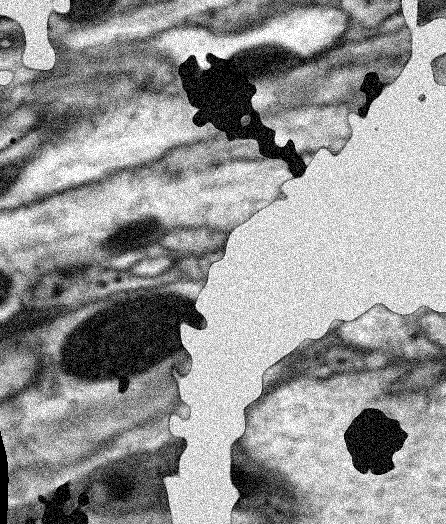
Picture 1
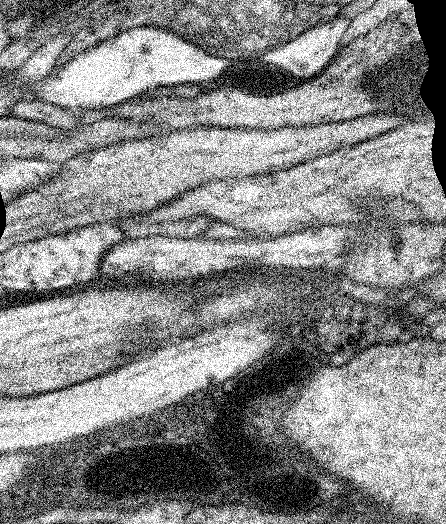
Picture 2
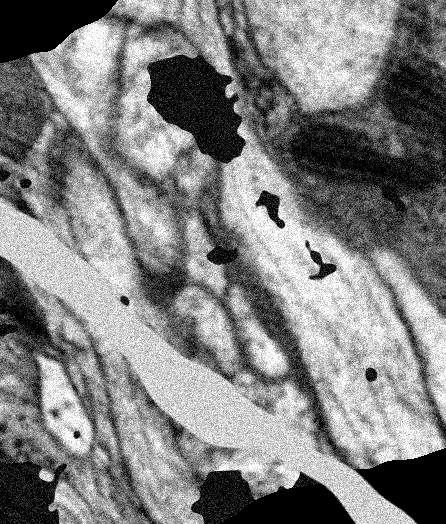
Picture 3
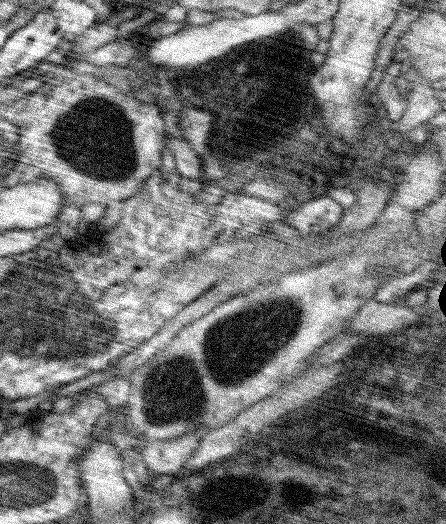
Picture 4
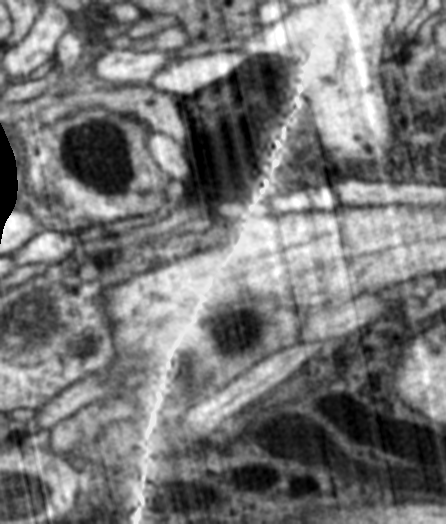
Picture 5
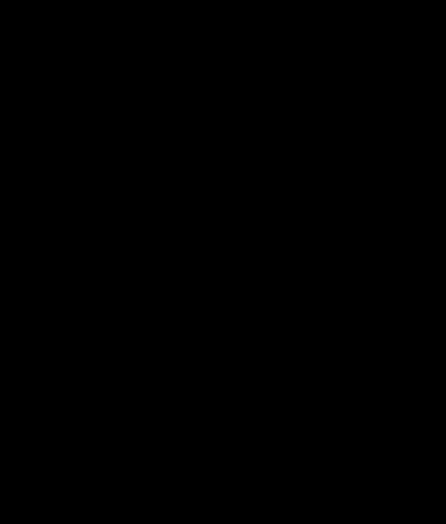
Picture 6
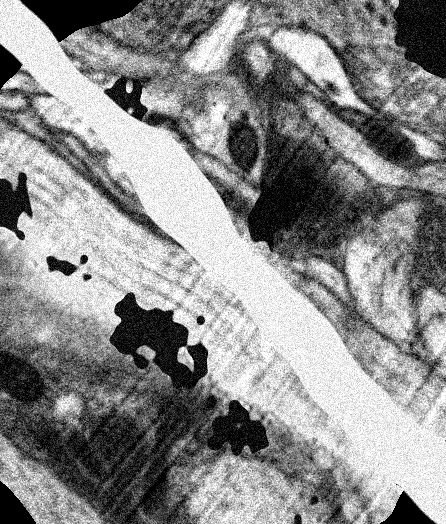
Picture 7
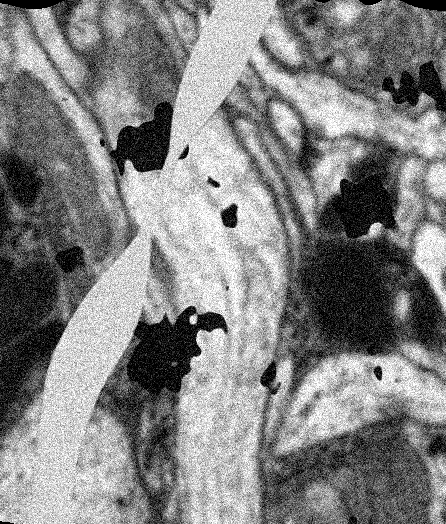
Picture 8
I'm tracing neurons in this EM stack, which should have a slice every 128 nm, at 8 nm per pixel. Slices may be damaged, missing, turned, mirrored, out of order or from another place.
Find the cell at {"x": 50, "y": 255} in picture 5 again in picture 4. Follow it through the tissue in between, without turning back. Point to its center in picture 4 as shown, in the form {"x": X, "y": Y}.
{"x": 16, "y": 242}

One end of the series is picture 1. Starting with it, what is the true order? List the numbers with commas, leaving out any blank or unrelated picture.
1, 2, 3, 7, 8, 5, 4

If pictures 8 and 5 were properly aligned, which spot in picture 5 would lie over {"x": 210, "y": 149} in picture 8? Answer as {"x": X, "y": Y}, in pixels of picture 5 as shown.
{"x": 102, "y": 306}

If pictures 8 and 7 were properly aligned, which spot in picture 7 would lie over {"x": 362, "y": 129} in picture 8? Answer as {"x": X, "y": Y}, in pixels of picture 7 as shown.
{"x": 198, "y": 67}

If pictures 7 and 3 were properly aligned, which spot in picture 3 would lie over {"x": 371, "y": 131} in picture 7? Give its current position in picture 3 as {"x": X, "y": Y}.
{"x": 37, "y": 331}

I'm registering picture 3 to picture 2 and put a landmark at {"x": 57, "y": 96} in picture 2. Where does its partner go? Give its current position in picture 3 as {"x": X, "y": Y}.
{"x": 88, "y": 482}

